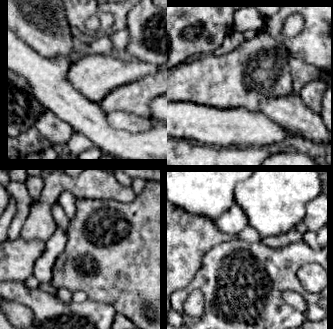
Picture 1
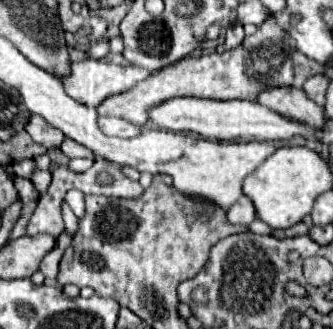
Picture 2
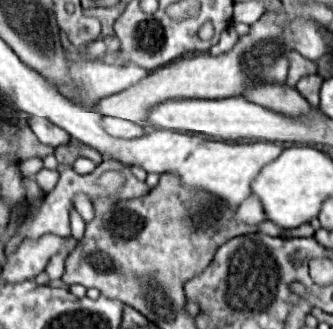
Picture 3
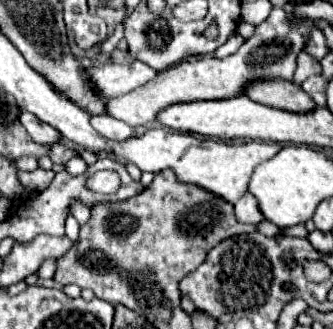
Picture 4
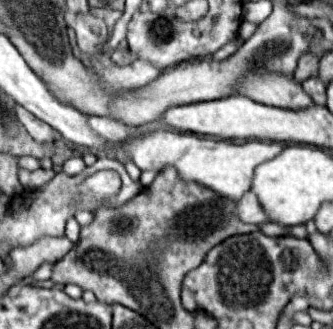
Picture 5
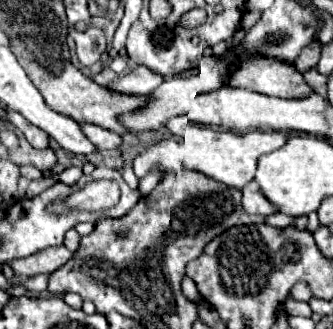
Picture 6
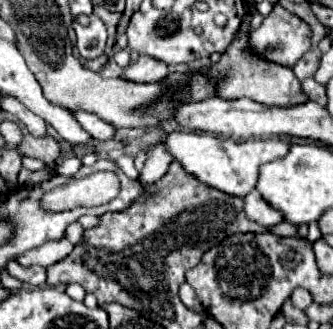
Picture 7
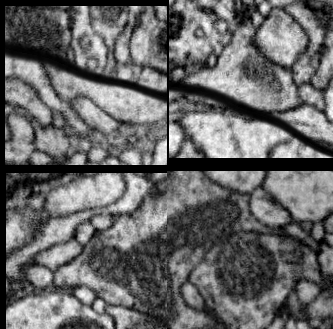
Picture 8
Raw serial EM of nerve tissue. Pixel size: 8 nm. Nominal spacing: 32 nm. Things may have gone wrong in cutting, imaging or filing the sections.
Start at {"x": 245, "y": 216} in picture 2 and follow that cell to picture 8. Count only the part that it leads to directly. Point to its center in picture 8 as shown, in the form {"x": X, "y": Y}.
{"x": 262, "y": 208}

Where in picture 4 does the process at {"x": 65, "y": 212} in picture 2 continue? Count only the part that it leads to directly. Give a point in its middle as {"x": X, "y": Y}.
{"x": 72, "y": 227}

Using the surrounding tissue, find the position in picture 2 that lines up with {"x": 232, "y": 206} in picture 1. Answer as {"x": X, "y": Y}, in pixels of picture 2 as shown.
{"x": 238, "y": 199}

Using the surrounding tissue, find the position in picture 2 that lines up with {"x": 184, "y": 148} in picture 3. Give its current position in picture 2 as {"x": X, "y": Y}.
{"x": 178, "y": 148}

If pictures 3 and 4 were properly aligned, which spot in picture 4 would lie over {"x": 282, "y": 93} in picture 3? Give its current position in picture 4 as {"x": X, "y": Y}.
{"x": 288, "y": 93}

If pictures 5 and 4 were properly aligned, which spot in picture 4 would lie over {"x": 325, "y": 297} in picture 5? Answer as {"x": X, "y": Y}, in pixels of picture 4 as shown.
{"x": 325, "y": 297}

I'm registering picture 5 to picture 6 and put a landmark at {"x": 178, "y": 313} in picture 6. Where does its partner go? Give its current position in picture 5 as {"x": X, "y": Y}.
{"x": 177, "y": 322}

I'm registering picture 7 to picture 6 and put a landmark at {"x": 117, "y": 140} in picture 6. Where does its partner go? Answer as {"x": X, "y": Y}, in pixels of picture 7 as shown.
{"x": 118, "y": 131}

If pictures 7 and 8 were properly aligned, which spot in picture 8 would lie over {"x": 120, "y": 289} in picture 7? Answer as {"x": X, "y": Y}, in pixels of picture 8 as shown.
{"x": 127, "y": 292}

